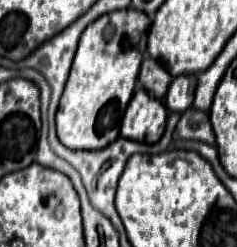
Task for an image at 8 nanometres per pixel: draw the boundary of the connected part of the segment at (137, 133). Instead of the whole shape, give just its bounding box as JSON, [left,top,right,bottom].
[121,91,167,143]

